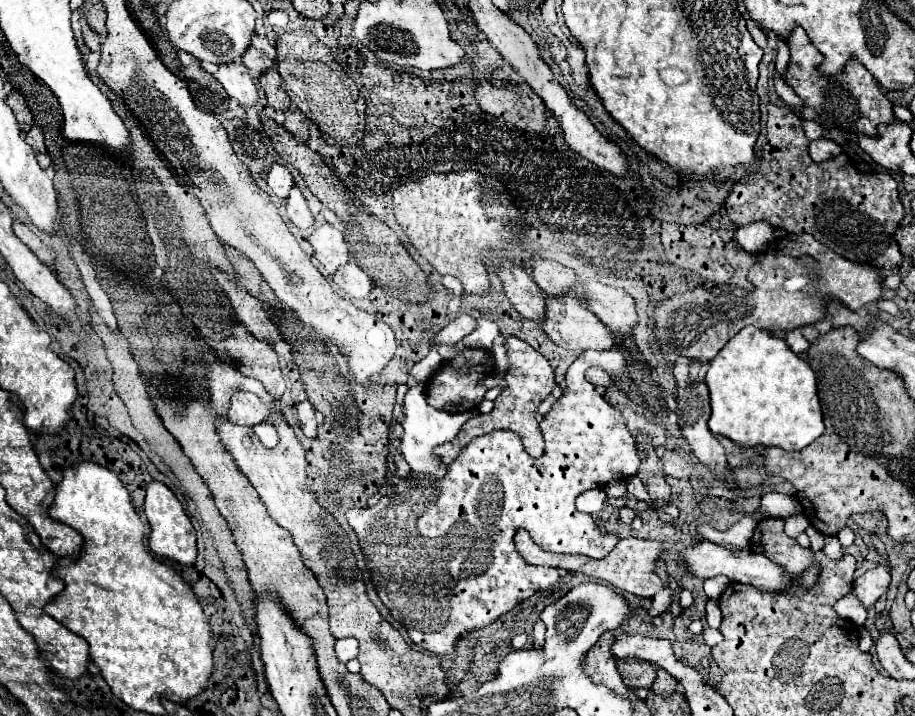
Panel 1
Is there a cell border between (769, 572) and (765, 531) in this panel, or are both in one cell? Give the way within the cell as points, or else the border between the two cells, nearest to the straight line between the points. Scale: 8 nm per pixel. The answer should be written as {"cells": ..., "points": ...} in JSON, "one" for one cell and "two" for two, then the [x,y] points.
{"cells":"two","points":[[749,547],[749,549],[752,552],[766,554],[772,562],[782,565],[793,576],[800,575],[805,569],[808,569],[813,563],[817,563]]}

